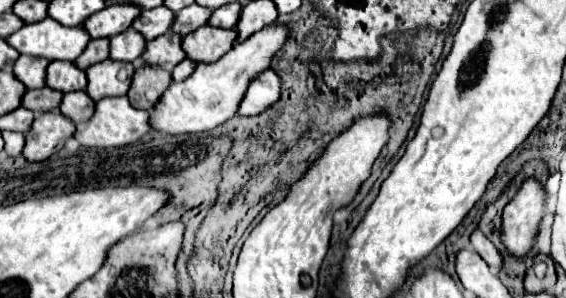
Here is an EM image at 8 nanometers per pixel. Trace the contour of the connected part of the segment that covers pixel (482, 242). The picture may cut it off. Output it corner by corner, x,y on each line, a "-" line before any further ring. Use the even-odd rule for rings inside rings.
476,230
474,234
472,234
472,246
474,246
474,250
486,260
486,264
494,270
494,272
500,272
502,270
502,266
504,266
504,258
502,258
502,254
500,254
500,250
480,232
480,230

